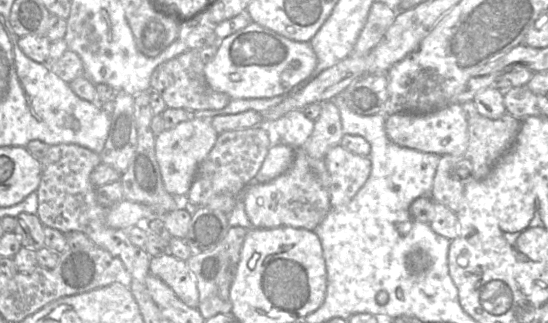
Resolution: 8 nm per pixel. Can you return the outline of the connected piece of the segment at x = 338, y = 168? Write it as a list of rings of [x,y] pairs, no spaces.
[[[340,144],[331,148],[324,160],[330,175],[330,205],[336,208],[348,203],[366,183],[371,173],[371,160]]]

